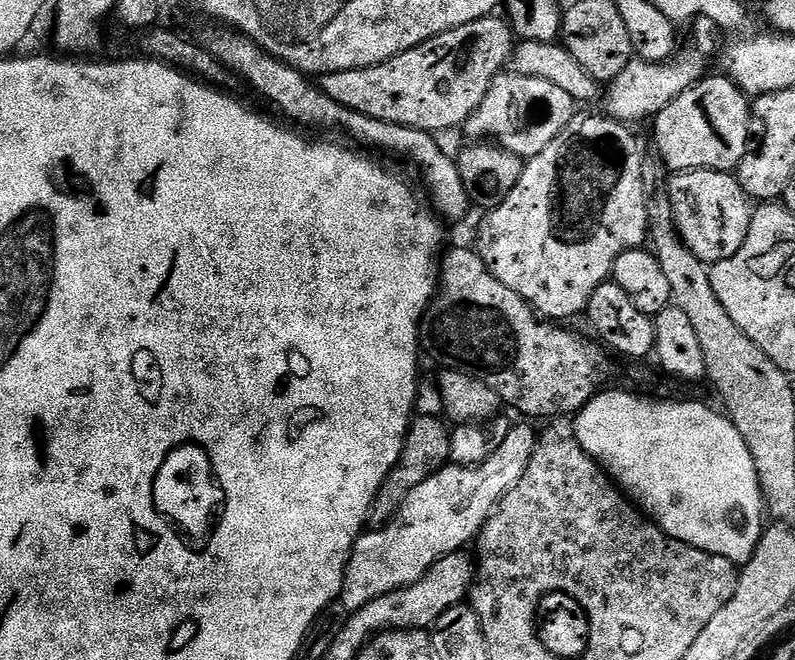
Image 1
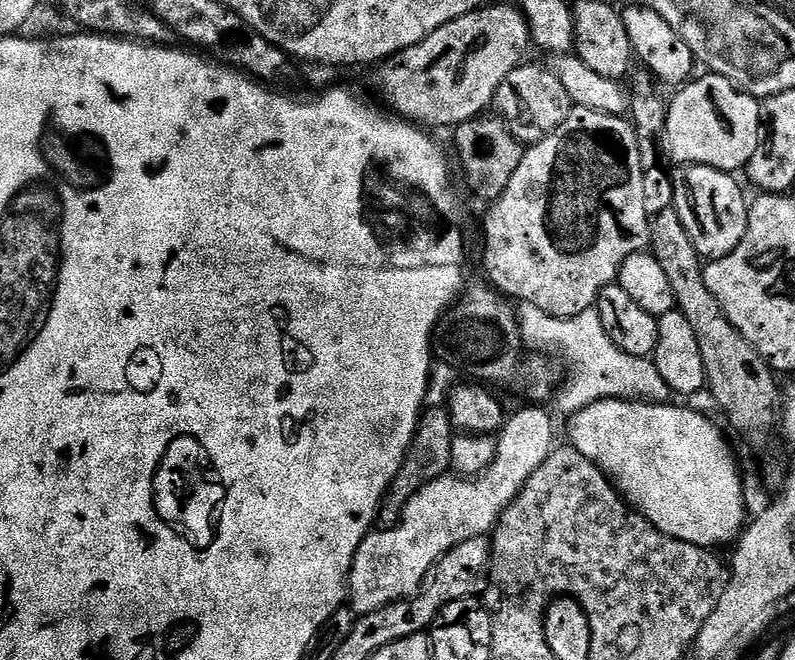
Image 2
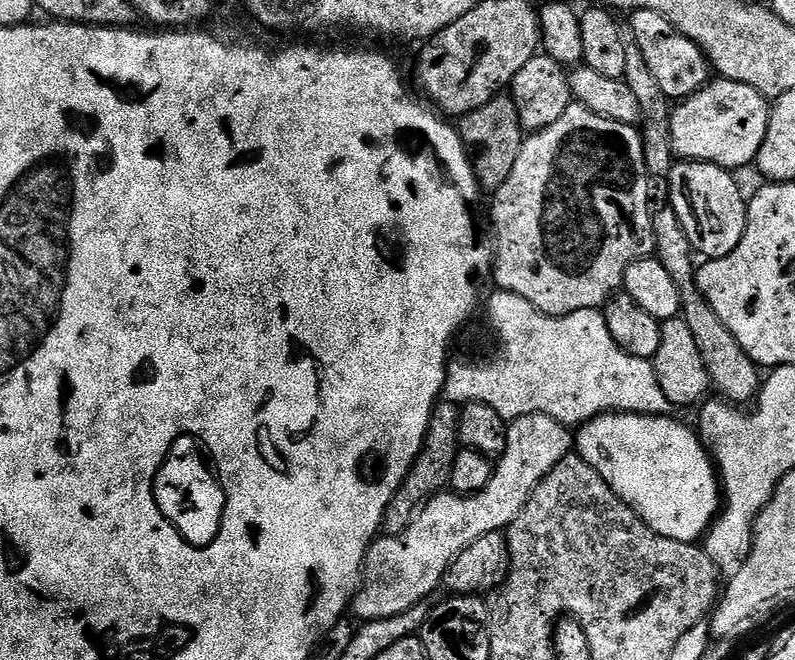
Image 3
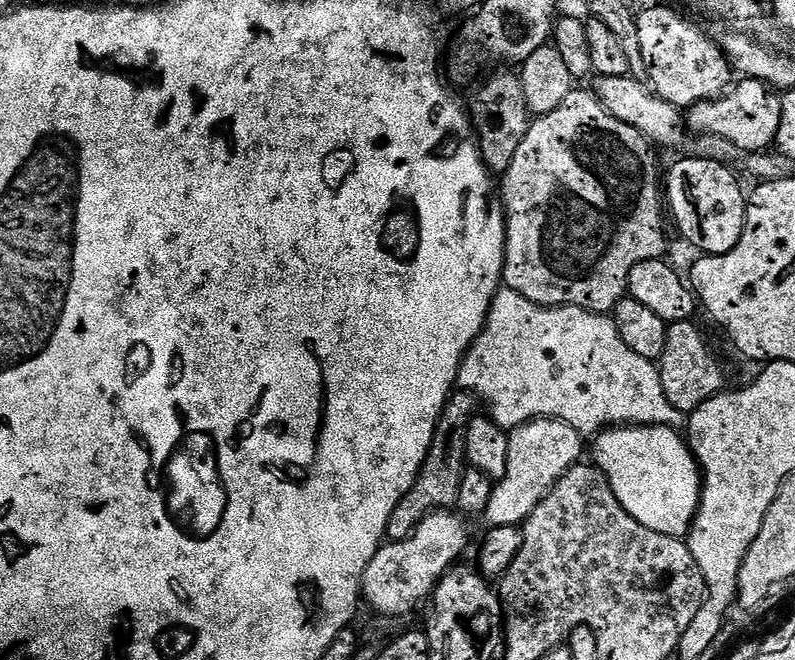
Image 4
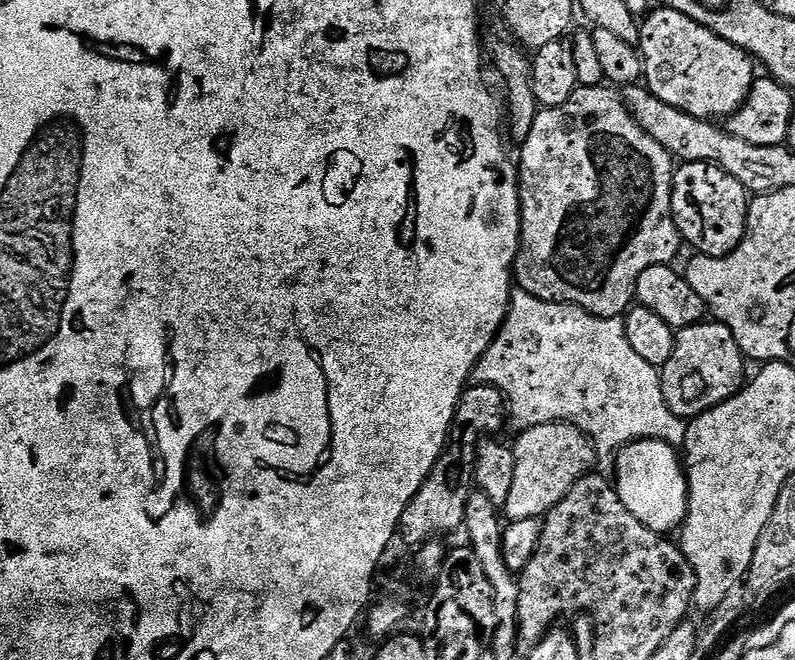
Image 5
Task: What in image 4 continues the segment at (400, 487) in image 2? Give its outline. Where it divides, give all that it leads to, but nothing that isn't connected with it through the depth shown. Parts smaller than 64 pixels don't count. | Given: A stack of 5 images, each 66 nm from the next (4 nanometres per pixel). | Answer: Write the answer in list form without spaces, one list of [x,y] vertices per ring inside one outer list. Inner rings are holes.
[[[463,390],[453,391],[448,397],[446,406],[440,415],[440,425],[436,427],[434,442],[430,446],[430,454],[406,498],[394,506],[394,514],[390,514],[388,523],[389,541],[405,540],[415,532],[416,527],[432,512],[452,510],[456,508],[459,487],[462,486],[464,469],[468,455],[466,454],[466,436],[471,422],[478,415],[477,397]]]

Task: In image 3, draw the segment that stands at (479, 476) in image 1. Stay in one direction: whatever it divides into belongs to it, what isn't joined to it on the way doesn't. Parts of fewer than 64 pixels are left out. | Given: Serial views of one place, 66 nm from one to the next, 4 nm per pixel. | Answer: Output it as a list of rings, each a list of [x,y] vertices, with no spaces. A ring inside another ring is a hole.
[[[530,414],[511,421],[508,445],[495,461],[486,490],[462,496],[445,490],[432,497],[412,524],[397,536],[381,535],[368,548],[362,569],[362,583],[352,598],[351,611],[360,622],[394,618],[415,604],[427,601],[428,595],[441,587],[448,567],[458,554],[478,538],[491,532],[504,532],[515,522],[534,490],[573,451],[574,436],[565,425],[546,414]]]

